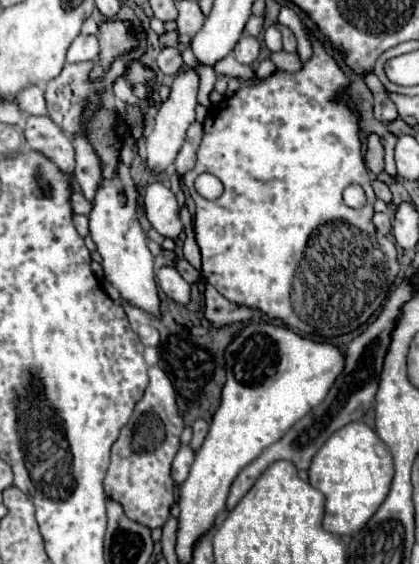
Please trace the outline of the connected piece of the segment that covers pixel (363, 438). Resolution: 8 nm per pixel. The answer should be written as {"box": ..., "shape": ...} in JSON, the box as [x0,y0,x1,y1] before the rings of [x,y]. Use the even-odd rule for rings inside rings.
{"box":[309,422,393,534],"shape":[[[363,422],[347,424],[323,444],[309,466],[309,484],[325,494],[323,528],[331,534],[353,534],[367,524],[389,494],[393,480],[393,458],[377,456],[373,446],[379,442],[377,434]]]}

